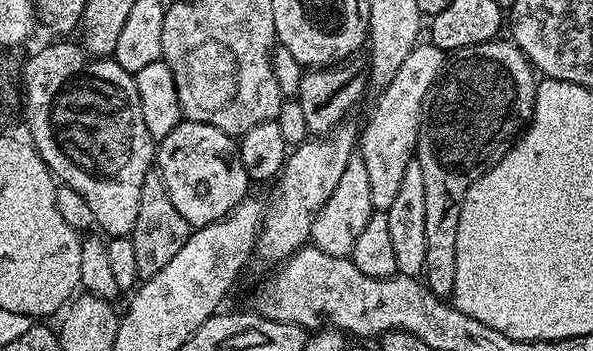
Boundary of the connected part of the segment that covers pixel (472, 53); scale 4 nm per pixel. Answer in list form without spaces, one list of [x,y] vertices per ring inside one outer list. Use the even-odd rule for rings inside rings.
[[[495,38],[486,40],[482,44],[473,44],[470,48],[460,48],[453,53],[454,56],[445,61],[442,66],[442,72],[432,82],[432,86],[428,90],[428,94],[422,100],[422,113],[418,119],[418,146],[416,149],[416,163],[420,166],[420,170],[424,173],[424,283],[430,288],[432,294],[441,298],[450,298],[454,294],[454,282],[456,278],[456,230],[460,226],[460,206],[464,202],[464,194],[468,194],[468,190],[472,186],[472,182],[476,182],[476,178],[480,178],[488,170],[492,170],[492,166],[496,166],[496,162],[500,162],[500,158],[504,158],[504,154],[510,149],[510,145],[518,139],[520,133],[530,123],[530,116],[534,113],[534,90],[536,87],[536,72],[532,67],[526,55],[519,50],[513,39]]]

